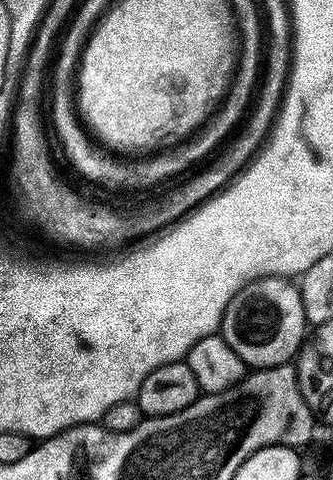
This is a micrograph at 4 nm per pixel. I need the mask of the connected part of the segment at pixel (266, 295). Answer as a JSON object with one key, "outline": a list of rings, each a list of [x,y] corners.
{"outline":[[[262,277],[233,295],[223,313],[221,335],[249,367],[274,369],[298,354],[308,329],[298,288],[285,277]]]}

